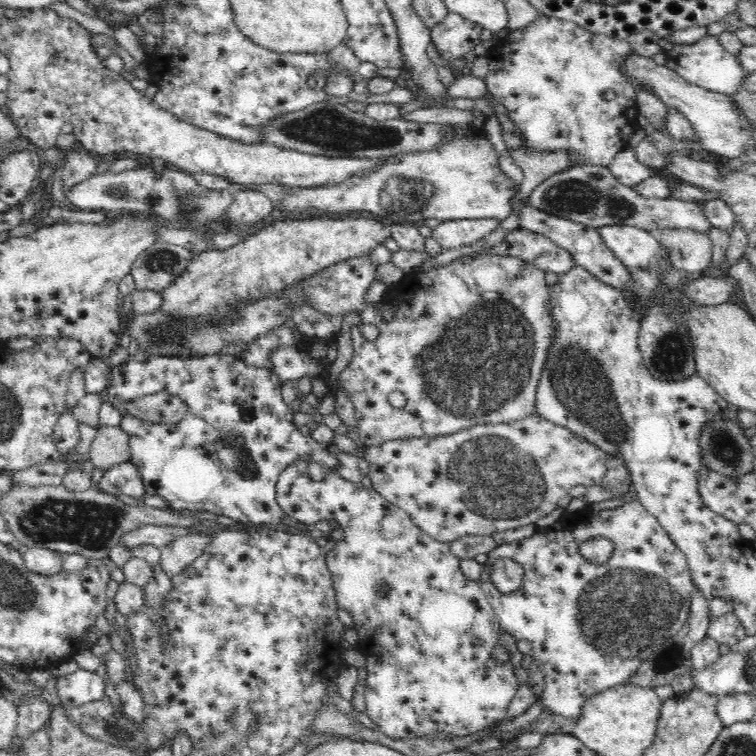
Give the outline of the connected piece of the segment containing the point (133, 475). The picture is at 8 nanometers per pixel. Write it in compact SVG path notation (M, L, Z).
M131 460L107 468L95 486L100 491L114 496L126 494L141 499L146 494L143 478Z

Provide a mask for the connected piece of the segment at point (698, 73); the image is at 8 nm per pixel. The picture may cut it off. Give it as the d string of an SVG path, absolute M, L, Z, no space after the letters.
M706 34L693 44L678 43L676 47L664 53L667 56L665 65L686 82L724 95L737 91L741 80L747 75L746 72L743 72L736 55L724 50L717 36Z

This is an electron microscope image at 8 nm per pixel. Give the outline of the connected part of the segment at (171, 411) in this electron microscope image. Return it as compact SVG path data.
M164 391L124 401L114 407L122 417L129 414L144 423L168 426L184 420L189 410L185 400Z

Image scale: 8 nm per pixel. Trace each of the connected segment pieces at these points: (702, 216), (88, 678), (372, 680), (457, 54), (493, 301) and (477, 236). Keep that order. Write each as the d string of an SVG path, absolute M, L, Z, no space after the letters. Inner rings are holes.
M580 164L557 173L531 191L528 200L532 208L594 228L618 223L634 225L652 234L665 229L690 229L708 235L712 227L700 203L644 198L636 194L632 187L618 182L607 166Z
M79 668L75 672L59 676L57 679L57 694L62 705L74 708L93 700L100 700L106 688L105 679L96 671Z
M298 462L297 464L290 464L284 472L279 476L278 484L276 486L276 494L278 495L278 502L282 505L282 509L288 516L296 518L301 523L306 523L313 527L314 524L321 520L334 519L336 526L342 528L344 531L344 538L341 544L334 546L327 552L327 567L329 568L330 578L336 594L338 607L350 613L352 617L352 627L355 628L359 634L359 643L357 645L358 651L366 657L367 678L365 680L366 687L365 701L368 717L376 723L378 730L382 731L386 736L394 739L410 739L428 737L434 731L446 731L454 733L460 737L464 735L476 733L478 731L486 730L497 723L500 723L506 718L508 712L508 705L516 692L518 692L518 678L516 678L516 666L522 666L522 670L526 670L526 686L529 686L534 693L539 694L545 687L546 671L540 667L538 660L534 660L534 656L526 656L521 654L517 648L517 640L514 638L500 638L504 642L508 642L509 652L514 656L510 662L506 664L498 664L490 659L492 648L498 641L498 634L501 632L498 618L495 611L492 609L490 602L486 599L486 595L480 589L479 582L469 580L464 576L460 569L460 558L452 554L450 543L440 542L434 540L429 534L426 534L418 525L414 524L412 517L402 508L388 502L379 492L374 489L367 490L362 483L356 483L345 478L340 469L332 471L326 466L321 466L317 462ZM426 602L426 632L422 630L420 624L424 624L424 614L420 616L420 610Z
M448 12L446 18L431 30L431 40L436 52L442 57L444 66L448 67L448 64L463 56L468 57L480 43L483 29L481 24L455 12Z
M368 255L362 257L354 257L344 260L338 264L325 268L322 272L302 282L298 282L294 287L304 287L304 291L308 293L310 299L310 306L317 311L333 316L342 316L344 318L350 313L358 313L362 323L373 324L379 330L379 335L374 340L368 340L363 336L358 325L352 325L349 329L351 335L351 344L353 354L350 363L342 371L342 380L338 379L337 386L344 387L348 393L351 394L352 401L355 406L355 417L358 421L358 440L364 446L377 445L386 442L387 440L422 438L423 440L434 439L438 436L446 436L454 434L465 428L470 428L476 424L488 425L498 423L510 423L514 420L521 420L534 414L536 412L536 394L538 392L538 384L540 383L550 348L556 340L556 326L558 321L554 319L552 313L552 295L550 295L550 286L546 282L546 271L538 268L534 263L524 262L513 256L477 256L468 255L460 257L450 262L450 264L432 267L426 272L421 272L418 275L413 272L406 272L404 279L400 283L390 285L388 290L388 297L384 297L379 302L367 302L364 298L370 284L375 279L376 268L378 264L370 261ZM390 304L394 308L394 318L391 322L383 319L382 310L380 306ZM392 392L402 392L402 396L406 398L407 402L403 408L395 408L388 401L388 395Z
M500 219L447 220L433 228L432 237L442 249L450 250L480 243L486 236L500 227Z

